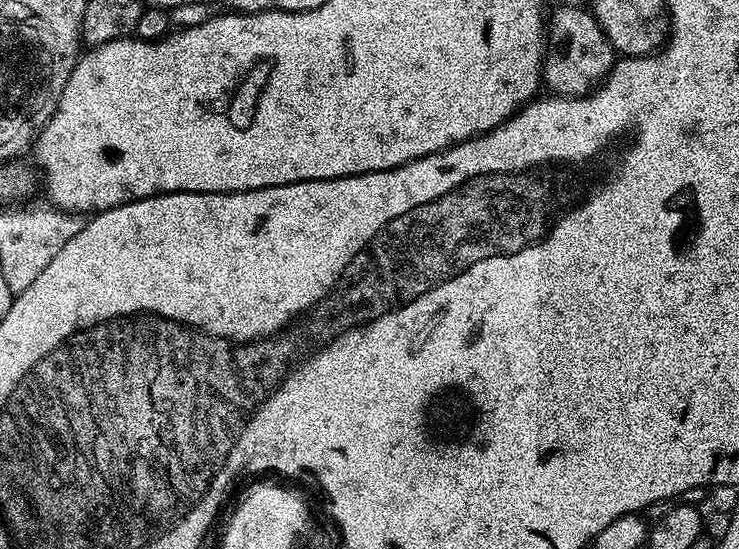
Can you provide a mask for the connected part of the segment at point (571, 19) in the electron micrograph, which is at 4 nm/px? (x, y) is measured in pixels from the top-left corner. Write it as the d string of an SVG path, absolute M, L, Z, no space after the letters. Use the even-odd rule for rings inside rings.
M587 7L560 8L551 13L546 28L547 52L544 57L542 80L558 96L586 96L593 88L599 88L607 78L608 72L618 59L600 23Z

